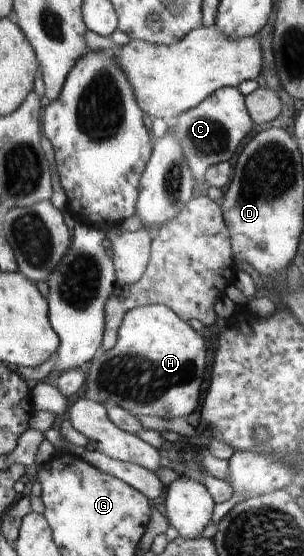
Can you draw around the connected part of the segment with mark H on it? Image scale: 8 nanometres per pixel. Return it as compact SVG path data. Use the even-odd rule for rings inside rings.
M165 305L133 307L119 325L115 347L103 355L96 354L87 364L82 394L106 407L122 407L135 416L184 418L199 407L205 369L207 347L191 325Z

